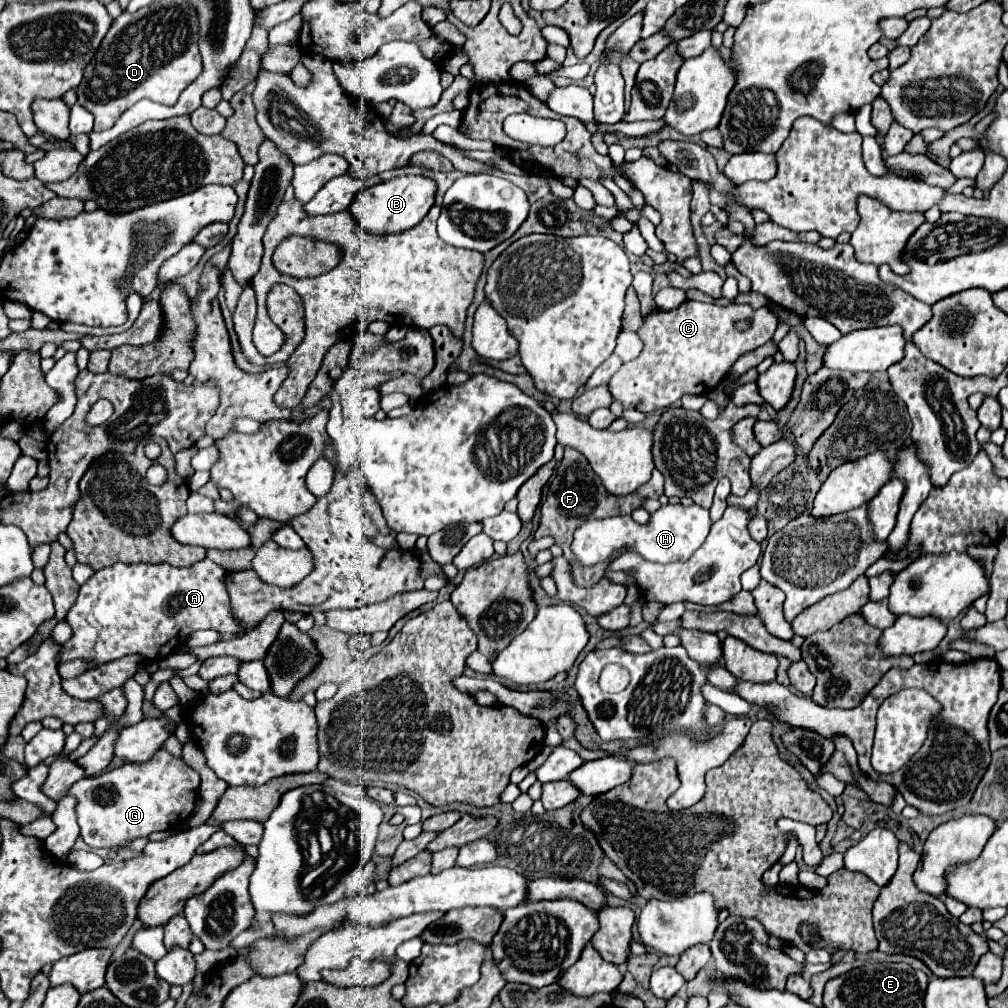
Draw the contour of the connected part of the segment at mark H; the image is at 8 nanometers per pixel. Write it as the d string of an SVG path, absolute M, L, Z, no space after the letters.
M663 505L659 511L651 515L649 525L639 525L629 515L587 521L575 531L575 539L571 547L575 557L583 565L595 565L599 561L605 561L621 547L629 547L631 551L639 553L641 557L653 563L675 563L675 561L687 561L687 557L691 557L695 549L703 545L703 541L709 535L709 527L711 527L709 511L699 505L691 505L691 507Z

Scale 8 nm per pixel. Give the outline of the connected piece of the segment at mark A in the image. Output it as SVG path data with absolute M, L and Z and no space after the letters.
M203 559L193 563L191 567L171 567L167 563L115 563L95 575L81 587L77 603L69 609L65 621L73 629L73 637L61 645L59 663L83 659L89 669L105 665L109 661L117 661L125 655L139 655L143 661L159 661L179 649L185 647L185 639L197 629L215 629L219 633L243 635L249 629L233 617L231 599L225 587L225 569L219 569L213 561Z

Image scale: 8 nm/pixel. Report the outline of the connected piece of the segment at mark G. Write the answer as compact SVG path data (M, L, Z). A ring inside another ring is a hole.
M161 749L147 763L127 763L97 777L85 777L71 787L77 797L77 817L83 841L93 849L127 847L137 837L183 825L197 801L199 775L183 761Z

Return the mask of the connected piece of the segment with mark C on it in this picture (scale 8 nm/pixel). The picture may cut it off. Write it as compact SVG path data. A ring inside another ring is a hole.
M685 301L677 309L657 311L639 329L639 337L645 343L641 355L621 365L621 369L609 381L609 391L617 401L623 403L625 409L633 407L643 413L665 409L675 401L679 401L683 395L705 395L729 375L735 359L771 341L775 329L777 329L777 315L767 307L761 307L755 311L749 305L739 305L739 303L713 305L713 303L701 303L701 301ZM737 321L749 321L751 327L747 331L739 331L735 329Z

